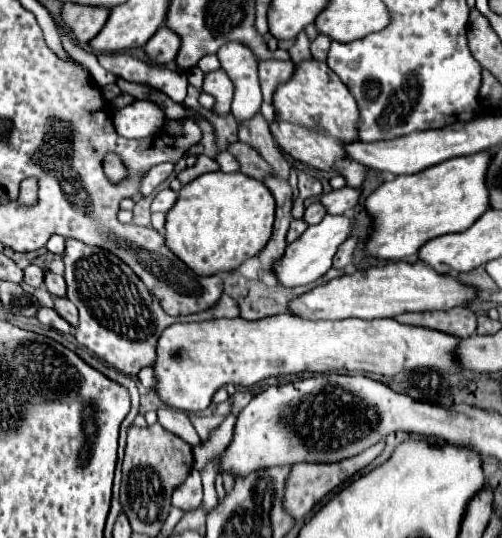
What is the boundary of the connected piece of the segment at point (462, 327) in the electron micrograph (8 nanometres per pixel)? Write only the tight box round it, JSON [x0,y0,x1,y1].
[398,306,476,338]

